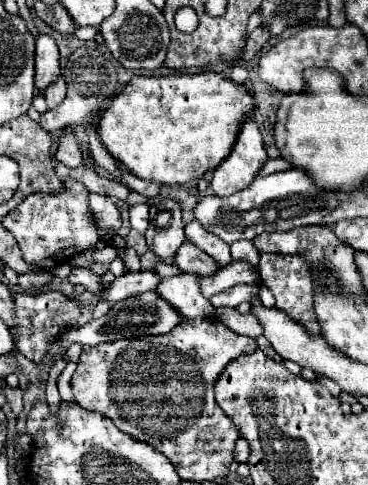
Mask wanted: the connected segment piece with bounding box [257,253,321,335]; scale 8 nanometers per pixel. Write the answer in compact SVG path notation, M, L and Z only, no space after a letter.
M259 253L259 265L257 273L261 277L261 285L265 285L273 297L275 297L275 307L279 311L285 311L291 319L299 319L299 323L305 327L309 335L321 335L321 327L317 323L315 315L315 301L313 301L313 267L303 255L275 255L275 253Z

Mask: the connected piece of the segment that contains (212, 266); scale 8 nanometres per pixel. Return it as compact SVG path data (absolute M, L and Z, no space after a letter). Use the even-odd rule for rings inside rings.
M189 241L183 243L181 249L177 251L175 263L183 273L197 273L203 277L211 277L221 269L213 257L209 257L205 251L201 251Z

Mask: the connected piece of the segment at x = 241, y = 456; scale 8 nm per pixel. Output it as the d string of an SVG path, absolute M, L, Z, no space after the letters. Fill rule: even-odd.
M239 437L237 445L235 445L235 461L247 463L247 459L249 459L249 443L243 437Z

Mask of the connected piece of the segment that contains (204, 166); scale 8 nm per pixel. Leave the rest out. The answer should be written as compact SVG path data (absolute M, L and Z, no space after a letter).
M209 71L209 73L199 73L199 75L169 75L169 77L139 77L139 75L135 75L131 79L131 83L113 99L113 105L107 111L103 111L101 123L99 123L99 137L105 145L105 149L109 151L109 155L119 159L129 169L129 173L133 173L141 179L147 179L147 181L161 183L161 185L183 185L183 183L189 183L193 179L203 177L207 171L213 171L231 153L231 147L235 145L235 135L239 135L239 125L243 123L243 119L251 117L253 109L255 109L255 103L253 103L251 91L245 85L239 85L239 83L223 77L221 73Z

